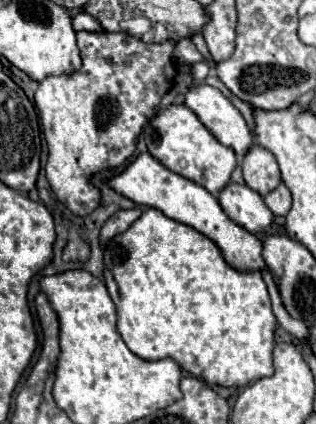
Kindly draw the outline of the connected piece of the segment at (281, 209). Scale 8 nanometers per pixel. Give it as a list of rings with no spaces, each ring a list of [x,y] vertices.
[[[280,184],[270,194],[264,196],[264,202],[276,216],[286,216],[292,206],[292,196],[290,196],[290,190],[284,184]]]

